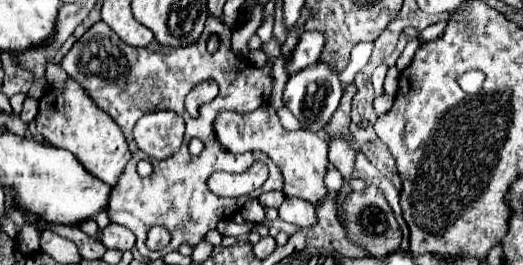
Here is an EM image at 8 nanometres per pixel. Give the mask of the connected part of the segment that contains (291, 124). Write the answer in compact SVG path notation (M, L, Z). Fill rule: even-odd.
M286 107L278 109L278 117L280 117L280 121L282 121L282 125L284 125L286 129L290 129L290 131L302 129L302 127L298 127L298 119L294 119L294 115L292 115Z

